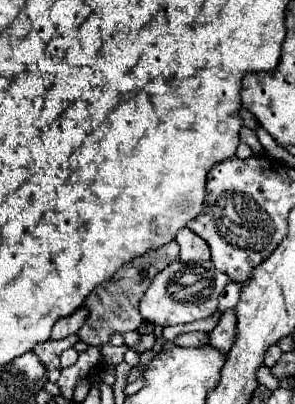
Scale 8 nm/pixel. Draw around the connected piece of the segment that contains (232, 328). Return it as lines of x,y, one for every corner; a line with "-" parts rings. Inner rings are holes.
230,308
222,314
218,326
210,334
210,344
222,348
222,352
228,352
234,346
234,340
236,340
236,314
234,308

